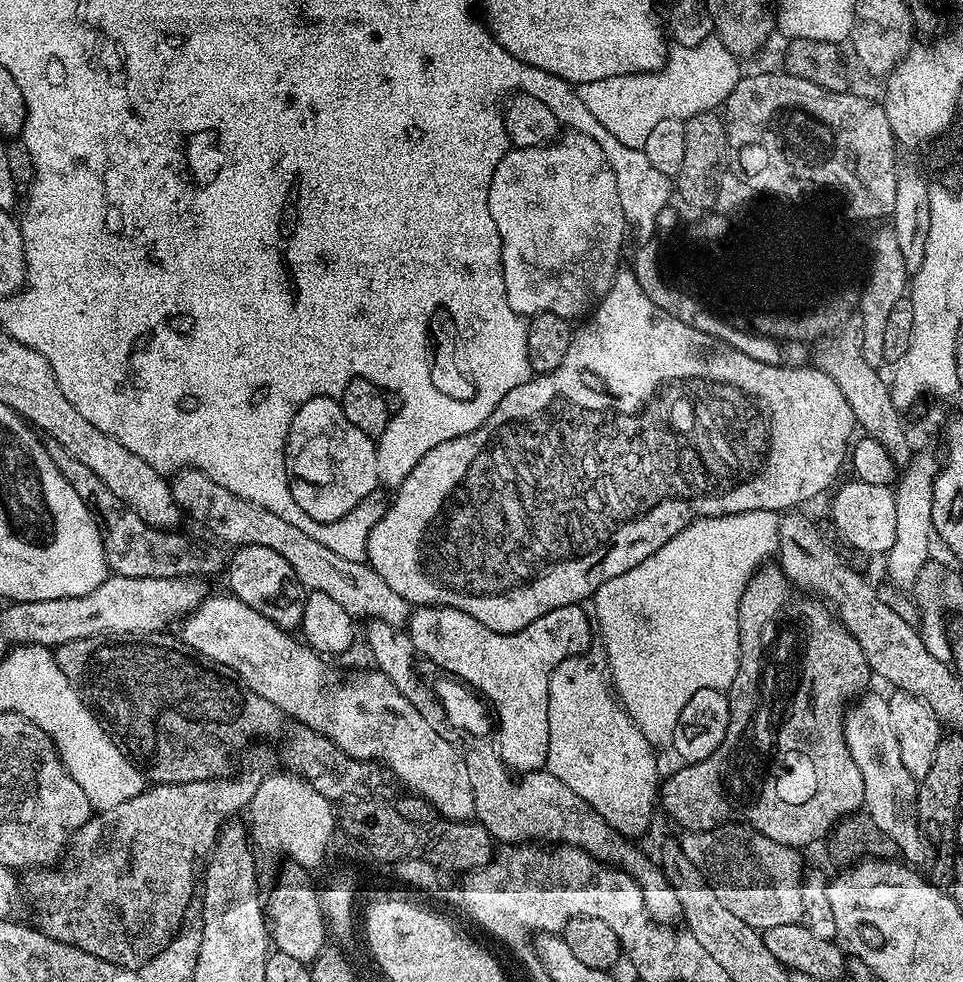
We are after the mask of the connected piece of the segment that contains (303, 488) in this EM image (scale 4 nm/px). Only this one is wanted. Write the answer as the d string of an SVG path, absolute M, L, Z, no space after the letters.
M330 396L310 398L310 402L294 414L284 447L288 485L294 502L320 525L354 508L365 496L377 491L380 460L376 457L376 444L373 437L362 434L362 430L346 418L339 399Z

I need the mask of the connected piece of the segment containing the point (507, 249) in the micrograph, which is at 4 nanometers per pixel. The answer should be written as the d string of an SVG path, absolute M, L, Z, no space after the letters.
M568 130L555 142L538 148L509 147L494 170L494 178L490 178L488 209L502 242L506 298L519 316L531 318L549 312L583 317L603 300L621 267L620 251L630 220L622 210L622 198L618 198L614 170L594 138Z

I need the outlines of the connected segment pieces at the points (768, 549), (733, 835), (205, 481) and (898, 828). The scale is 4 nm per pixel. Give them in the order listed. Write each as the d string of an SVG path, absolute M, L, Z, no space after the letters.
M770 510L743 512L729 516L707 516L686 526L662 550L650 554L646 562L638 562L634 570L610 578L595 594L599 643L608 655L608 670L617 700L653 748L671 749L674 726L682 706L698 694L698 690L724 692L734 682L740 661L738 634L738 602L749 578L773 555L778 546L780 516Z
M740 822L705 832L685 831L678 843L682 854L708 877L722 902L746 926L757 930L799 924L804 919L802 886L806 867L795 848L774 842Z
M182 468L179 472L171 477L172 493L178 502L178 506L188 515L197 516L198 519L204 520L204 524L221 540L224 544L232 544L236 548L242 546L270 546L270 550L282 554L290 566L294 566L294 574L298 574L298 582L308 592L321 591L328 594L334 602L344 611L345 617L364 616L365 621L381 620L387 624L404 626L408 623L409 616L412 615L413 605L408 603L408 597L397 594L395 590L390 590L386 586L386 578L382 578L374 571L371 564L365 561L350 561L342 558L339 554L334 554L330 546L323 539L316 539L310 534L302 534L298 526L290 526L283 518L278 518L278 514L270 514L262 506L254 506L254 502L246 502L246 498L238 498L226 490L226 486L218 486L214 478L202 474L197 468Z
M865 691L844 713L844 741L850 750L850 758L854 758L854 766L858 766L862 774L866 815L874 822L874 826L878 826L878 830L883 830L894 841L897 853L901 857L904 855L903 859L909 865L927 865L930 860L930 845L927 839L922 838L920 823L916 821L918 781L906 770L906 766L902 766L902 754L898 751L898 734L894 734L894 726L890 726L890 706L887 699L872 691Z

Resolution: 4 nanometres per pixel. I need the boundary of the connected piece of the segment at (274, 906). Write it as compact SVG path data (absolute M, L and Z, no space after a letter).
M291 862L283 865L281 880L277 882L272 897L266 900L266 916L270 921L270 940L275 951L290 954L290 958L298 958L300 962L311 965L312 961L320 957L329 943L328 930L330 924L325 919L321 904L321 893L312 889L309 873L301 864Z

